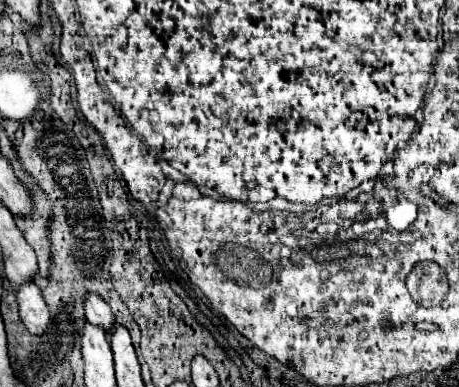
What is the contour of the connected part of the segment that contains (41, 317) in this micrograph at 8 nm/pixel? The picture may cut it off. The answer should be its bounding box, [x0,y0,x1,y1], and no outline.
[16,282,50,336]

